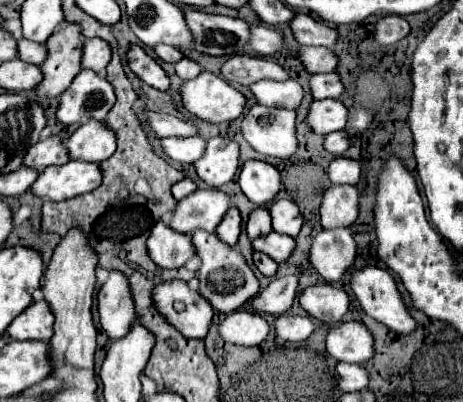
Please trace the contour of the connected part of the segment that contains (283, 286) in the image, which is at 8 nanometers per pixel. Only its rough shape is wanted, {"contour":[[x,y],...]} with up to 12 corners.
{"contour":[[277,278],[251,300],[261,314],[281,316],[293,306],[299,278]]}

